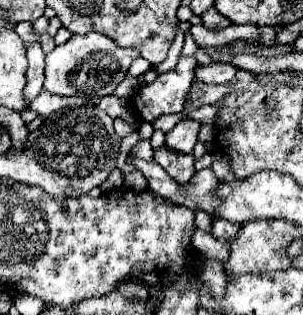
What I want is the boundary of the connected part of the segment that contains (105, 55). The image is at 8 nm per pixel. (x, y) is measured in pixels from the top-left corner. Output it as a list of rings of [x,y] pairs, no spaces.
[[[72,35],[64,45],[58,45],[46,55],[46,81],[44,89],[60,97],[104,97],[110,95],[124,79],[130,63],[138,57],[138,51],[118,47],[106,35]]]

